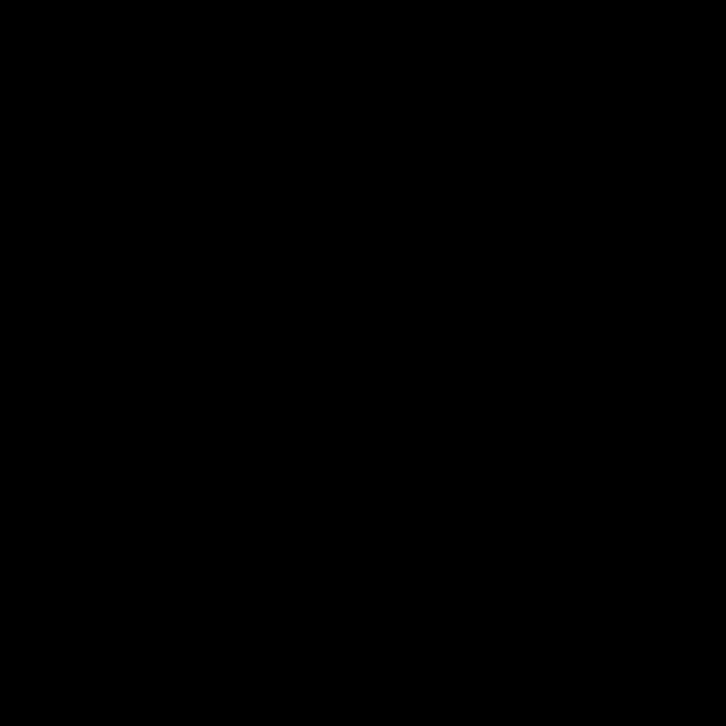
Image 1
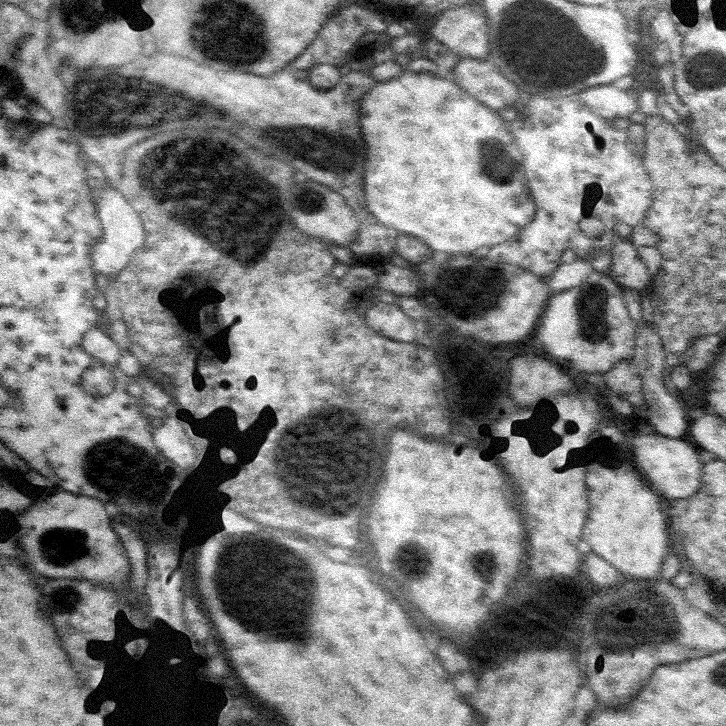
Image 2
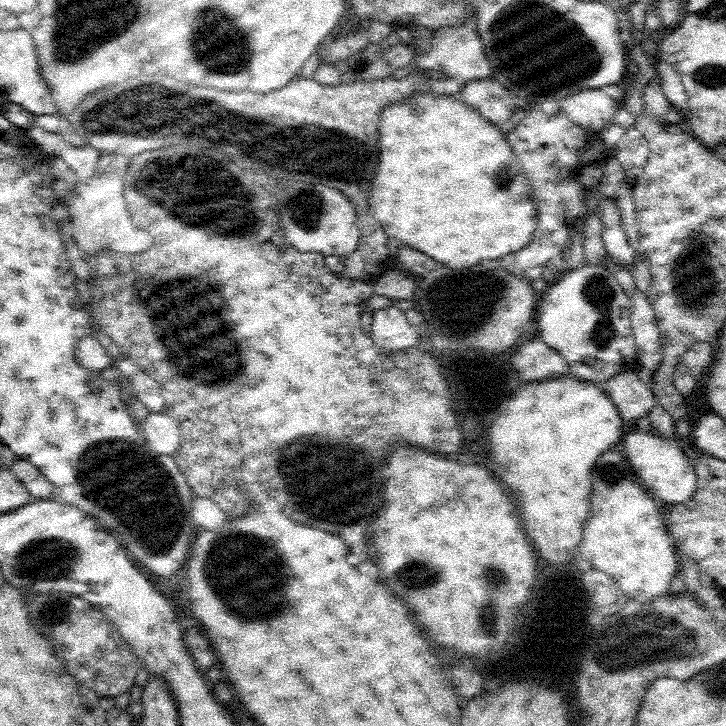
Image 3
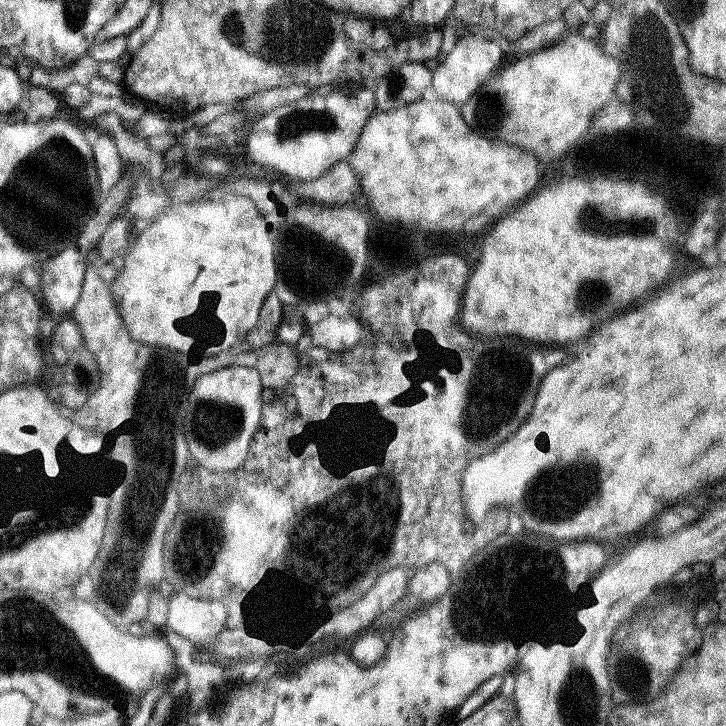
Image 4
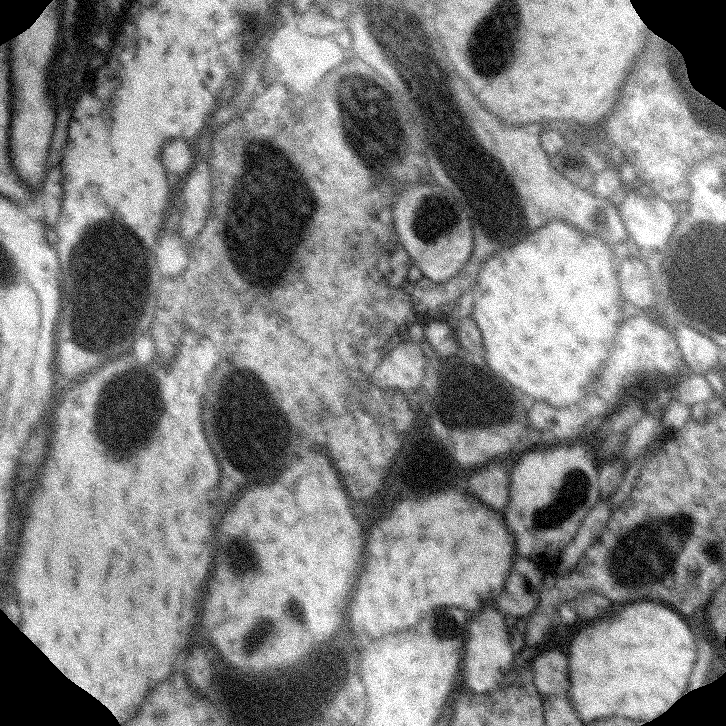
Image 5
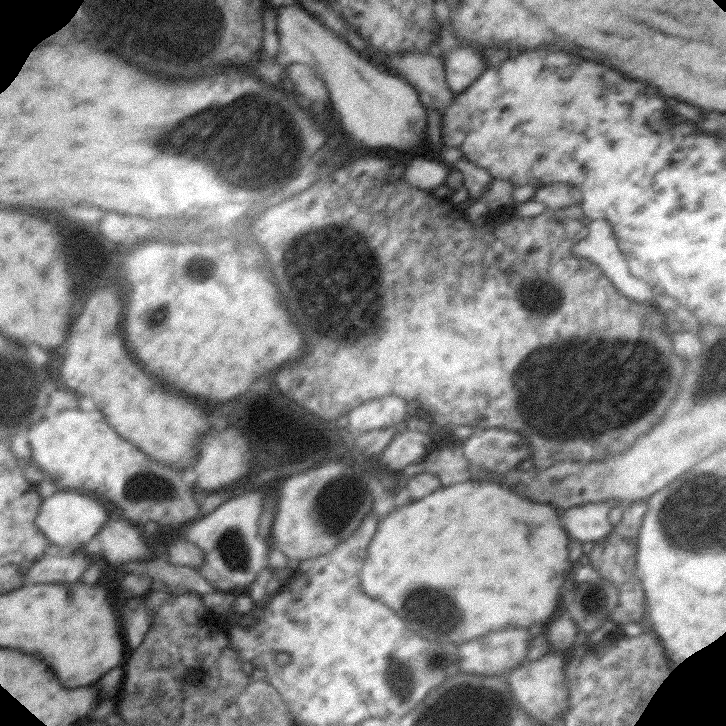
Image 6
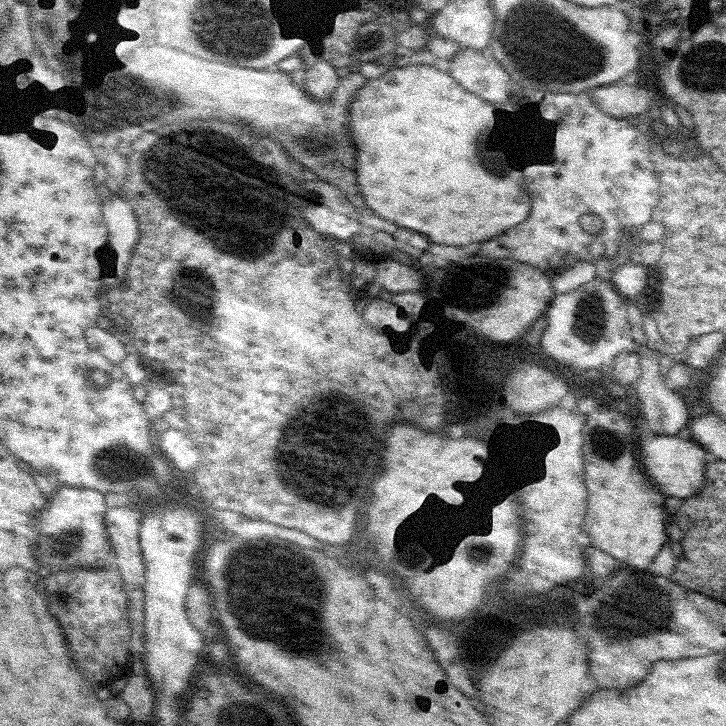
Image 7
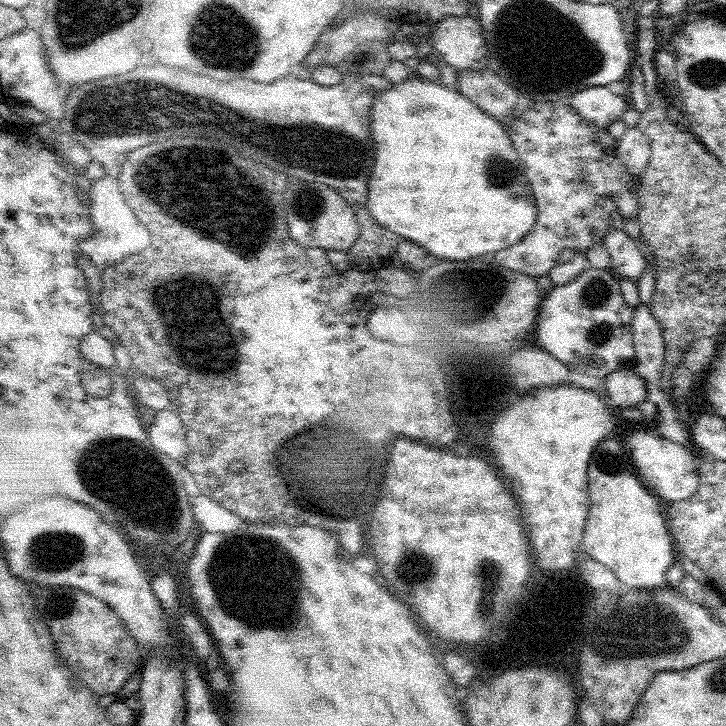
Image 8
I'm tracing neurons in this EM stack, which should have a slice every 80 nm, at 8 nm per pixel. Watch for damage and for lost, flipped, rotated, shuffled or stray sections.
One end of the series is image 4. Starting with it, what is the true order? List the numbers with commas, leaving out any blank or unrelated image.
4, 5, 3, 8, 2, 7, 6

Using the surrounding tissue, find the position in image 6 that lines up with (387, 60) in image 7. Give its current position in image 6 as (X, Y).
(564, 591)

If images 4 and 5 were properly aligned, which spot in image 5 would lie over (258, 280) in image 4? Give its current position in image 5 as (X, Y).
(496, 355)

